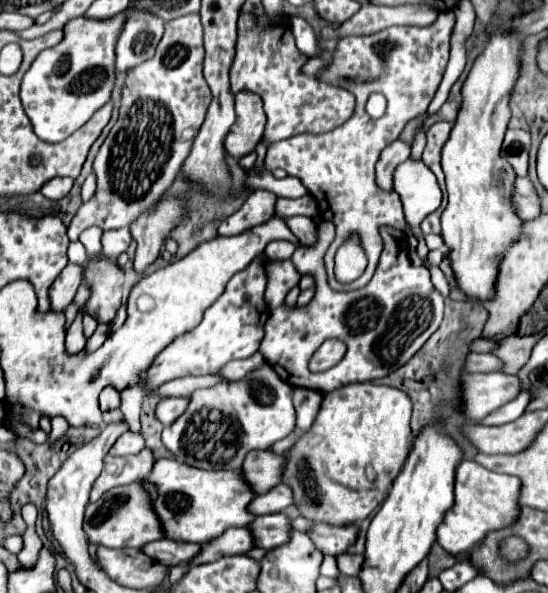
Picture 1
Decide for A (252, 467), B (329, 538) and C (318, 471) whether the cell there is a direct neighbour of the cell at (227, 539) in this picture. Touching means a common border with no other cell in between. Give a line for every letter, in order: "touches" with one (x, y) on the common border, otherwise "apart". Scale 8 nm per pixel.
A: apart
B: apart
C: apart

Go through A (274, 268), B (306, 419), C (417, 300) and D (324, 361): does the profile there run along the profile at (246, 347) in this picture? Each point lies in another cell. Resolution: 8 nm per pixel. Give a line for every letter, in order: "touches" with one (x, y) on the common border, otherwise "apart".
A: touches (265, 286)
B: apart
C: touches (263, 330)
D: apart

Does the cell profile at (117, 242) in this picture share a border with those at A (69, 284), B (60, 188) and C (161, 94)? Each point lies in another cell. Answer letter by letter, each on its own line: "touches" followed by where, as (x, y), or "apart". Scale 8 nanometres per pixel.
A: apart
B: apart
C: touches (117, 228)

